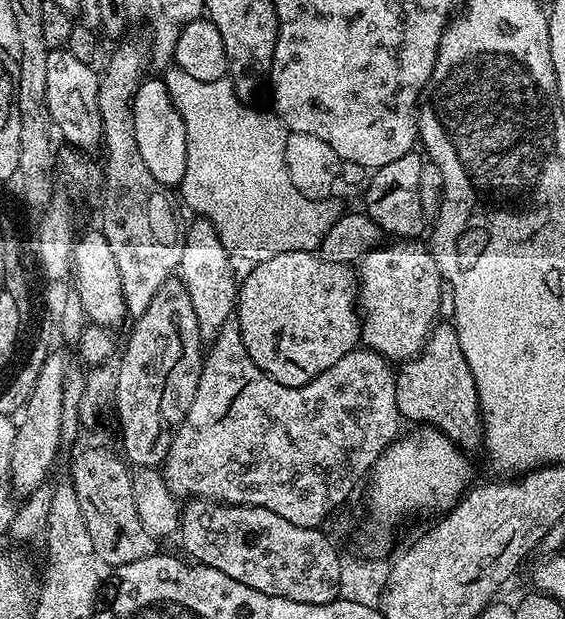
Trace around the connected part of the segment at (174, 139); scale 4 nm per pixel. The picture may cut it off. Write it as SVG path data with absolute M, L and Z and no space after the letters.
M163 79L141 80L132 99L134 114L134 139L138 142L138 154L146 162L150 174L165 186L179 186L186 174L186 126L166 90Z

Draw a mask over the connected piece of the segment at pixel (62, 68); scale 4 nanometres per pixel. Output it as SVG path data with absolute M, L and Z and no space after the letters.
M67 50L49 51L46 58L46 106L55 131L64 135L65 145L87 154L101 147L102 118L98 114L100 72L92 64L74 58Z

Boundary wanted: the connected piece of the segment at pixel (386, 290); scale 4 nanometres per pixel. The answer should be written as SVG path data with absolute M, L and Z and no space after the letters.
M404 238L399 242L385 243L368 252L358 261L358 308L362 313L360 339L363 347L372 349L379 356L385 356L389 362L403 362L417 356L432 329L438 323L436 315L440 312L440 288L442 277L434 262L431 251L420 242Z

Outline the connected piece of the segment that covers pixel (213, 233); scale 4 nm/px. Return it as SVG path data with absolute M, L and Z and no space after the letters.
M196 218L193 221L189 228L187 225L182 236L178 279L186 286L186 294L190 294L190 302L194 305L194 318L198 318L201 341L211 342L236 311L238 276L232 273L234 260L226 246L222 246L218 230L214 230L212 223L206 219Z

